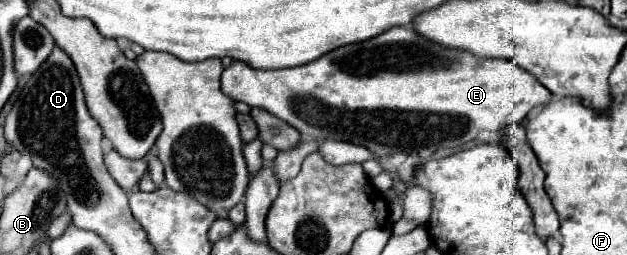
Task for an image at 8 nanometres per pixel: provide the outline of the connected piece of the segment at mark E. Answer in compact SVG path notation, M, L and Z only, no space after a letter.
M391 28L367 42L343 46L327 52L323 58L307 66L283 70L253 70L243 62L233 62L221 76L223 94L249 106L265 108L277 118L285 120L301 132L303 138L313 140L345 140L369 148L377 156L391 156L395 152L415 154L421 148L457 148L475 140L479 132L499 132L511 124L521 122L531 108L551 100L527 70L505 58L475 58L465 50L441 46L423 38L413 28Z

